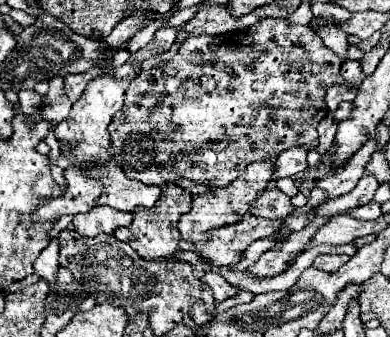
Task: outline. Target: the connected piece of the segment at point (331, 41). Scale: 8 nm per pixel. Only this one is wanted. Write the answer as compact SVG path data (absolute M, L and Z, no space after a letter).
M328 24L322 30L318 30L318 36L324 40L324 44L342 60L346 60L346 52L348 52L348 40L346 40L346 32L342 32L336 24Z

